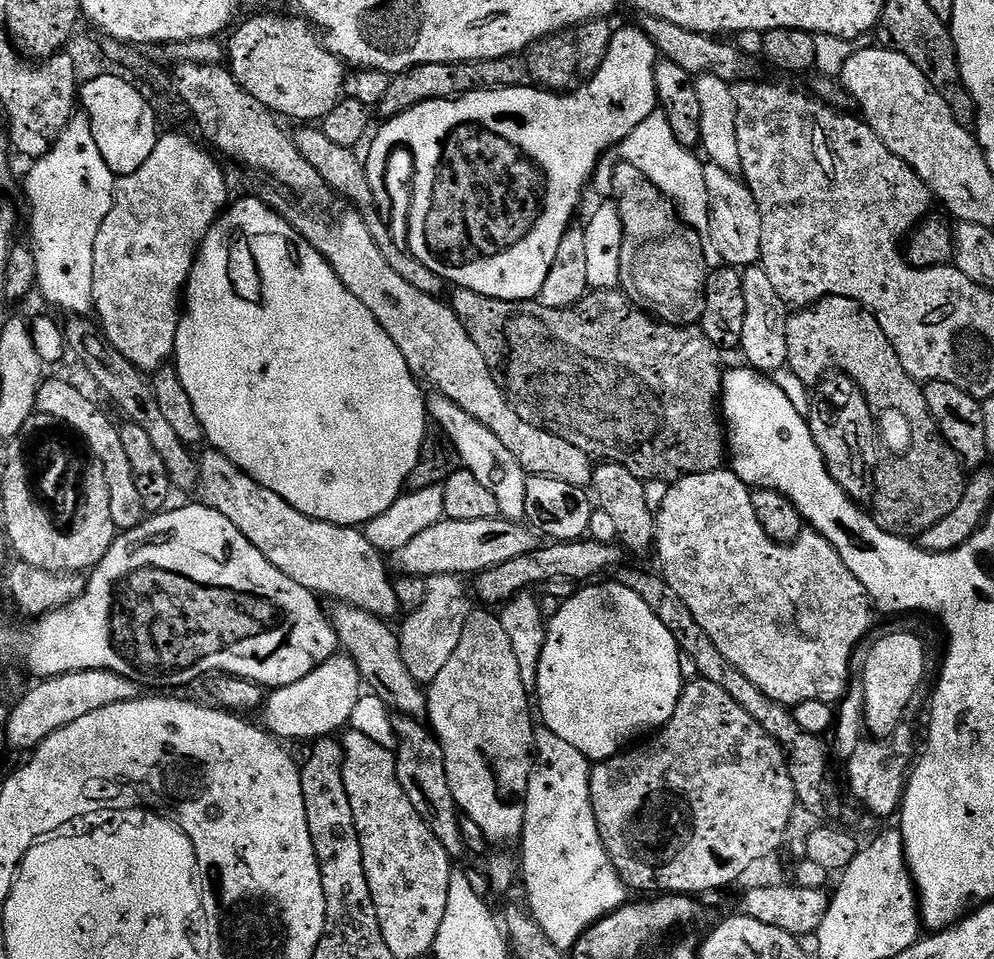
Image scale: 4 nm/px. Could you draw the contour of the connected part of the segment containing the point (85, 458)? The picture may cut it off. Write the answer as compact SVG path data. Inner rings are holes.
M48 428L41 436L36 436L32 440L32 449L28 452L28 460L32 463L32 472L28 469L28 460L24 456L12 456L8 460L8 465L4 468L4 528L6 539L10 545L11 551L16 552L21 561L30 566L38 566L38 570L50 570L61 574L84 574L96 567L106 558L110 546L116 540L118 530L110 518L110 490L106 487L106 474L102 470L102 462L98 462L86 451L85 445L79 436L71 430L59 430Z

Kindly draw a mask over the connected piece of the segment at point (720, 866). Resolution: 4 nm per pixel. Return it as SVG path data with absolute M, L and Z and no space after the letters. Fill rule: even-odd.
M699 678L689 679L685 683L678 698L678 706L674 706L670 722L655 735L629 747L619 756L611 756L609 760L593 763L591 769L590 794L594 806L594 818L598 822L598 832L604 843L604 849L622 882L629 889L637 888L640 894L700 894L698 892L716 892L719 888L734 883L743 872L750 871L759 860L764 860L779 850L780 843L783 842L784 835L792 824L792 811L797 811L798 808L794 782L788 773L788 762L783 748L776 743L773 736L762 730L762 726L758 726L758 722L754 722L754 718L750 718L750 714L746 714L746 710L742 710L742 706L738 706L738 702L734 702L734 698L730 698L730 694L726 694L720 686L714 686L714 682Z

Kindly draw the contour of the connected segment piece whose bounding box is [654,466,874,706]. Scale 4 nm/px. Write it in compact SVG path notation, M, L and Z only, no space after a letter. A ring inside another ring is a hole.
M721 466L715 468L713 472L690 474L668 484L666 499L662 501L662 506L656 511L654 552L655 555L660 555L661 569L659 568L659 571L662 573L664 581L670 586L674 586L678 598L682 598L682 602L686 602L690 614L694 614L694 618L698 621L698 626L702 626L702 630L706 630L706 634L710 634L710 642L714 642L714 646L718 646L718 650L722 650L722 654L726 654L728 661L738 670L742 670L742 674L746 674L746 678L750 678L750 682L754 682L754 686L758 690L762 690L762 694L766 694L774 702L785 706L795 706L802 702L814 702L815 700L835 705L845 699L844 691L848 688L852 655L862 637L873 627L872 612L874 613L874 608L868 595L864 593L862 582L858 582L858 578L854 578L854 574L850 574L850 566L846 566L846 562L842 562L838 550L834 550L834 546L830 546L830 542L826 542L826 538L822 534L806 530L793 544L778 544L770 539L762 522L758 522L758 514L754 514L752 492L748 485L741 482L727 467Z

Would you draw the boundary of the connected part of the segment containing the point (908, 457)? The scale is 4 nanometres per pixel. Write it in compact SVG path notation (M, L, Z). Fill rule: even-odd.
M827 296L809 308L793 311L786 322L786 354L787 368L805 382L820 380L835 368L845 372L849 376L845 377L855 384L859 395L872 409L879 439L889 452L889 456L885 460L883 457L875 471L876 492L870 501L871 515L882 530L895 536L916 538L923 529L933 528L942 522L942 518L946 518L946 514L954 514L954 510L958 510L958 502L962 502L964 497L965 465L960 463L959 454L941 434L936 420L930 414L923 387L914 378L910 378L906 370L902 370L898 354L894 354L894 346L890 346L890 338L886 338L886 330L878 326L878 318L874 318L869 308L863 308L858 301L850 298Z

